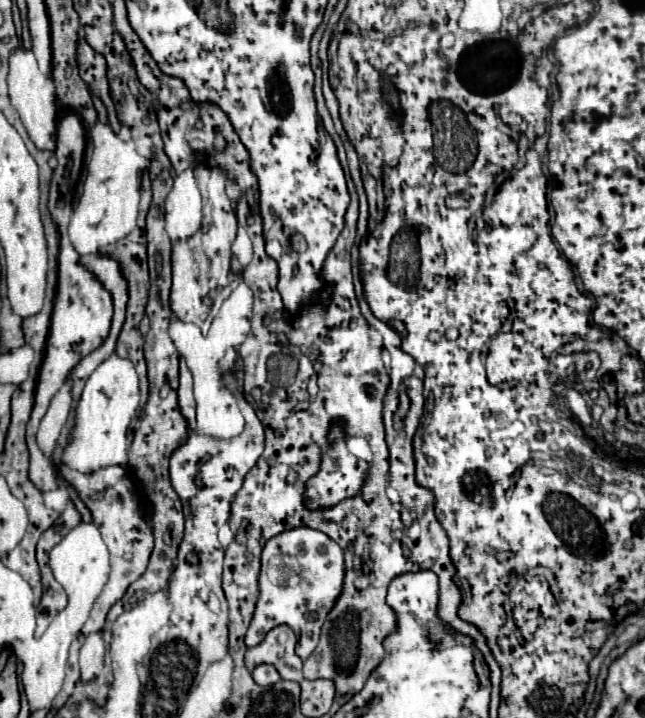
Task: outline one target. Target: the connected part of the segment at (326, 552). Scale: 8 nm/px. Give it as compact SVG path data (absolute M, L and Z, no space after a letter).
M298 527L272 537L262 551L260 597L246 631L246 647L256 647L272 627L288 625L298 636L296 654L304 661L316 648L324 617L334 607L344 583L344 553L328 535Z

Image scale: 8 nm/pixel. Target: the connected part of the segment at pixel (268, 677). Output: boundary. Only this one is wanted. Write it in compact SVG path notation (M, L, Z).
M270 664L257 666L256 669L252 671L252 677L254 677L254 681L256 681L258 685L274 685L274 683L280 679L276 667Z

